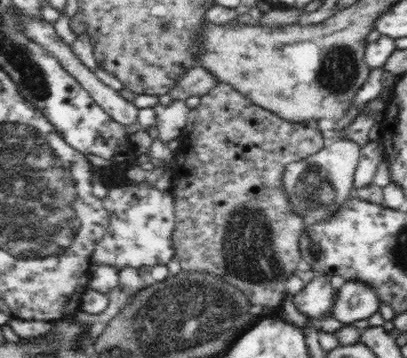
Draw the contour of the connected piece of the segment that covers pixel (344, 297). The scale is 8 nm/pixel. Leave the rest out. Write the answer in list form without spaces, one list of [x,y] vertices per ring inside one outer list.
[[[345,281],[337,290],[337,297],[331,311],[340,326],[362,325],[379,308],[375,289],[361,281]]]

